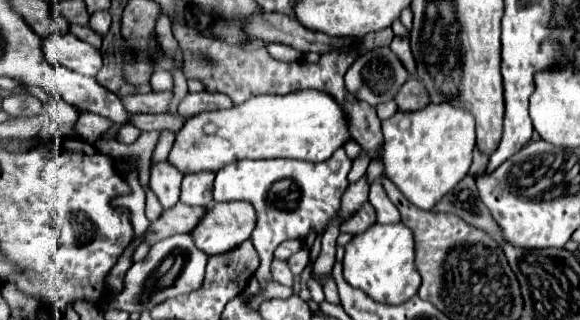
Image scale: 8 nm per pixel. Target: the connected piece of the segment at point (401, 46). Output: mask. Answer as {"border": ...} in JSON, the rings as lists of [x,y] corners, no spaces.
{"border":[[[395,36],[390,44],[390,48],[400,58],[402,64],[410,74],[411,78],[417,79],[416,60],[410,48],[410,41],[407,37]]]}

